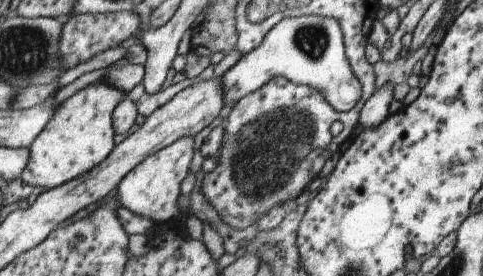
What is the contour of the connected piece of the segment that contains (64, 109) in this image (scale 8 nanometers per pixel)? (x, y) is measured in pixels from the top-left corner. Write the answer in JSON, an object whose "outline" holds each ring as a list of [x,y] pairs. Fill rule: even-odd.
{"outline":[[[101,80],[59,104],[49,125],[33,141],[21,180],[29,186],[55,189],[101,165],[116,147],[112,116],[115,107],[126,97],[119,88],[109,87]]]}

